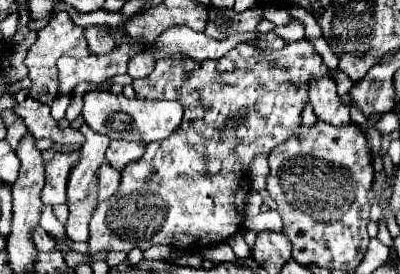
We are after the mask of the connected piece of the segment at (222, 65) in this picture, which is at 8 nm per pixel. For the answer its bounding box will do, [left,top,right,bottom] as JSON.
[90,39,328,255]

